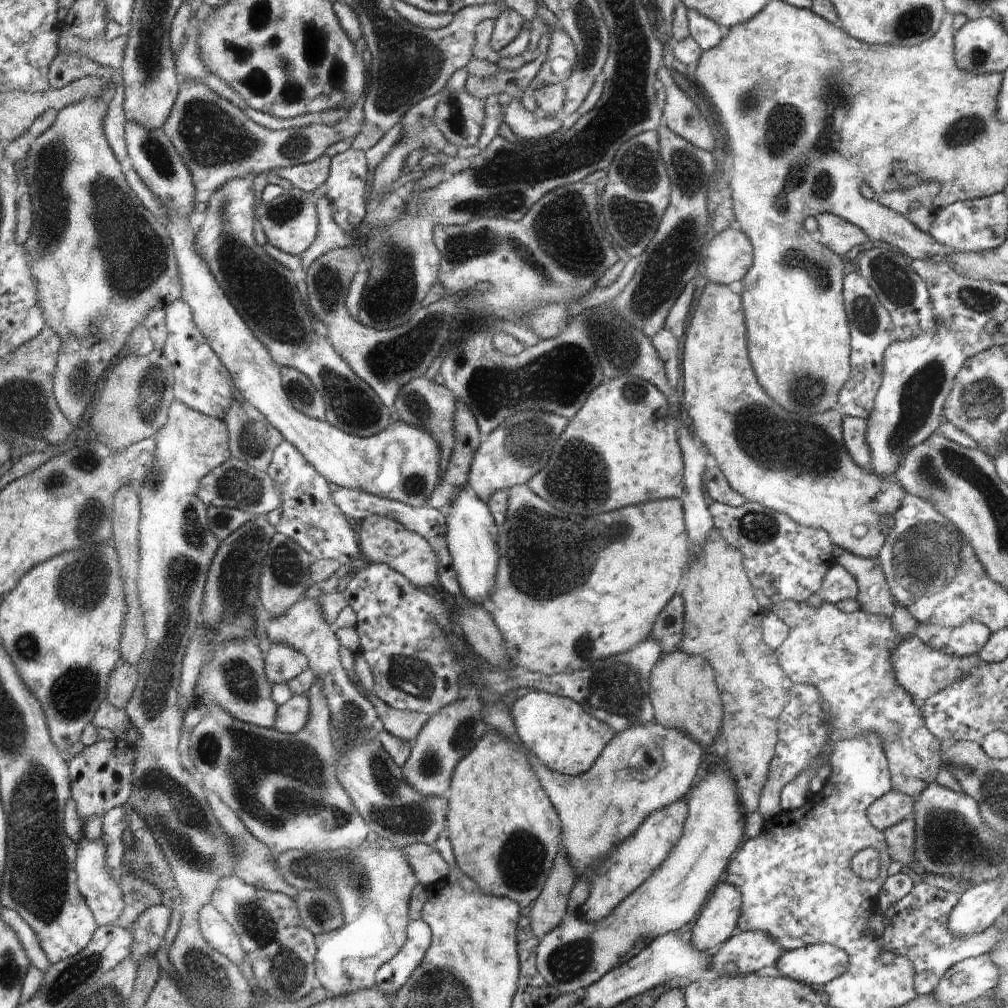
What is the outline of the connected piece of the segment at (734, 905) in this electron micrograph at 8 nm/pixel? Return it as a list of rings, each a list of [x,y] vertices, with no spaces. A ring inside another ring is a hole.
[[[723,882],[691,929],[693,948],[701,953],[714,953],[724,946],[736,930],[741,906],[741,892],[734,885]]]

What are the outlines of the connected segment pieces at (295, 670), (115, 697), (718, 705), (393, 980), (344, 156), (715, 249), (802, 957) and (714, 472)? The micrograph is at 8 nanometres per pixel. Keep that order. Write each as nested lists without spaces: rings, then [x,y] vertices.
[[[272,644],[265,658],[266,676],[272,684],[287,683],[309,667],[308,657],[294,647]]]
[[[122,663],[116,671],[112,672],[109,679],[108,695],[106,700],[119,709],[125,709],[129,700],[133,698],[133,692],[137,688],[140,673],[134,665]]]
[[[678,649],[662,653],[648,679],[654,722],[665,727],[682,729],[695,741],[712,747],[720,738],[725,716],[724,701],[717,687],[713,666],[703,656],[689,655]]]
[[[410,918],[407,926],[407,939],[393,959],[380,966],[375,974],[376,986],[385,994],[394,994],[418,966],[422,964],[431,943],[430,926],[425,920]]]
[[[348,149],[335,154],[331,158],[328,178],[313,192],[315,200],[326,199],[332,207],[333,219],[345,231],[359,228],[368,215],[368,184],[367,160],[365,154],[358,149]]]
[[[728,227],[708,242],[704,276],[728,285],[742,280],[753,266],[753,243],[741,229]]]
[[[816,943],[782,951],[775,965],[782,977],[809,986],[828,984],[850,968],[846,952],[830,943]]]
[[[712,463],[705,470],[703,476],[706,496],[710,501],[724,503],[730,506],[742,506],[747,499],[739,492],[736,492],[726,480],[724,473],[716,464]]]

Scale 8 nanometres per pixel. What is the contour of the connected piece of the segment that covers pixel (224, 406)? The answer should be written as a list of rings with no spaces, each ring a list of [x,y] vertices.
[[[181,298],[165,306],[167,337],[162,350],[173,361],[175,395],[190,408],[214,418],[223,418],[238,397],[234,380],[224,362],[213,351],[213,347],[203,339],[201,329],[195,324],[190,305]]]

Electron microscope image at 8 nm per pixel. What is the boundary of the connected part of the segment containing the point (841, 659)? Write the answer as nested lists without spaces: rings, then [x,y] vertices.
[[[835,563],[824,575],[818,594],[822,600],[821,605],[793,600],[772,605],[771,611],[789,628],[786,640],[775,650],[775,653],[779,665],[794,685],[814,685],[814,688],[821,692],[822,712],[829,716],[826,723],[830,723],[833,728],[831,738],[823,753],[823,759],[829,760],[831,746],[840,739],[852,738],[869,732],[878,733],[887,756],[893,789],[916,798],[931,782],[936,780],[943,763],[941,740],[930,734],[920,706],[896,680],[891,656],[904,637],[894,630],[891,617],[865,613],[860,608],[856,608],[854,612],[845,613],[835,605],[841,600],[856,597],[858,592],[854,577],[843,566]]]

